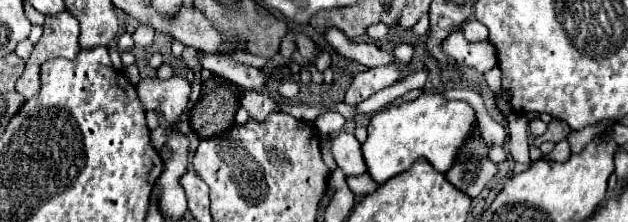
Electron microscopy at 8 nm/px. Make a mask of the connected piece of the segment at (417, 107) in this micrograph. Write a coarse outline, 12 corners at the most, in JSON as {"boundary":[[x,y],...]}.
{"boundary":[[440,93],[388,105],[368,123],[378,185],[424,157],[444,173],[476,113]]}

